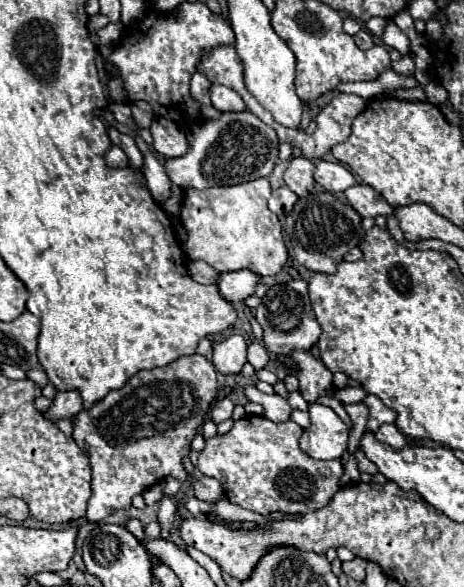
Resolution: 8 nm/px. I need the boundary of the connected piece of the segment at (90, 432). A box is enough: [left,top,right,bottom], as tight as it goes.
[72,355,218,521]

